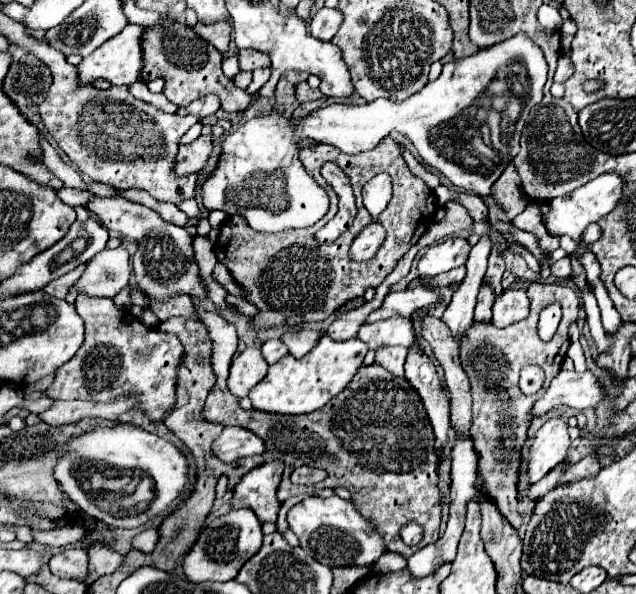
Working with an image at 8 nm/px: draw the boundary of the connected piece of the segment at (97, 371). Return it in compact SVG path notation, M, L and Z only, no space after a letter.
M79 294L75 302L75 310L85 322L85 342L75 352L75 356L55 372L55 382L49 386L47 396L53 400L113 402L113 398L121 398L121 394L137 394L141 402L139 410L151 422L163 422L169 410L173 410L173 402L175 402L177 366L181 364L181 356L183 356L183 346L179 338L173 334L161 332L157 328L145 326L129 310L117 308L111 298L89 298L85 294Z

